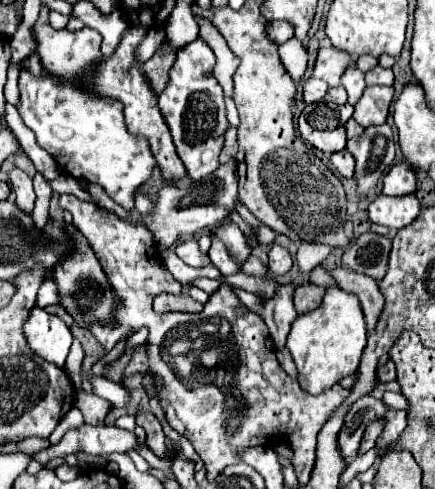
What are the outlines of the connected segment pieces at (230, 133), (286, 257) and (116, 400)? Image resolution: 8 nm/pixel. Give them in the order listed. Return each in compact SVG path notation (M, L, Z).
M229 126L225 132L225 146L221 152L221 162L229 162L229 158L235 158L235 152L237 152L237 130Z
M273 244L273 248L269 250L269 272L273 276L283 276L287 272L287 268L291 266L291 254L287 248Z
M93 375L90 377L93 393L111 402L113 406L125 407L130 401L130 395L127 390L105 378Z

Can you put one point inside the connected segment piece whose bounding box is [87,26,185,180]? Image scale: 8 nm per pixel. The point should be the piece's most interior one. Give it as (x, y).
(120, 76)

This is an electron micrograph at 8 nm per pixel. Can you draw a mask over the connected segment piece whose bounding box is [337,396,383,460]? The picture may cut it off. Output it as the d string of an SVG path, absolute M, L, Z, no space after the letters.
M371 396L359 398L349 408L343 428L339 430L339 438L337 438L343 460L353 460L357 456L359 442L361 442L361 436L363 436L367 424L371 424L379 414L383 414L383 402L375 400Z

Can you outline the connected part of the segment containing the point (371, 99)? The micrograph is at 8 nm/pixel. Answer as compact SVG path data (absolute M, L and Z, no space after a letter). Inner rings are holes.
M367 86L361 100L355 104L353 118L363 128L373 124L383 124L389 114L389 104L393 100L393 88L387 86Z

